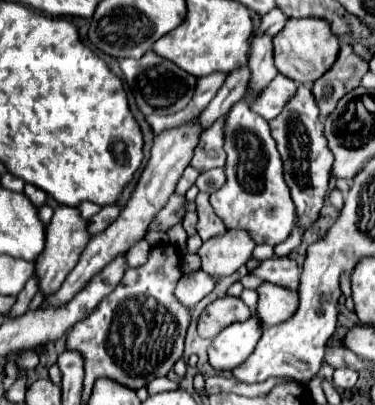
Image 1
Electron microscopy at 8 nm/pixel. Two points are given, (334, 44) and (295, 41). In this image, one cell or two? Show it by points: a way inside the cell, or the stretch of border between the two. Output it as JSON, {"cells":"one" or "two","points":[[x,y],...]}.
{"cells":"one","points":[[309,49]]}

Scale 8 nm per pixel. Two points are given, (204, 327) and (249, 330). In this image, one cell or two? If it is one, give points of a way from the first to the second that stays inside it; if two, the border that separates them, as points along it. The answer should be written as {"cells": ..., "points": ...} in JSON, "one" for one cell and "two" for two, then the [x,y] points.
{"cells":"two","points":[[211,340],[217,337],[228,325],[233,325],[238,321],[246,321],[246,319],[250,318],[251,314]]}

